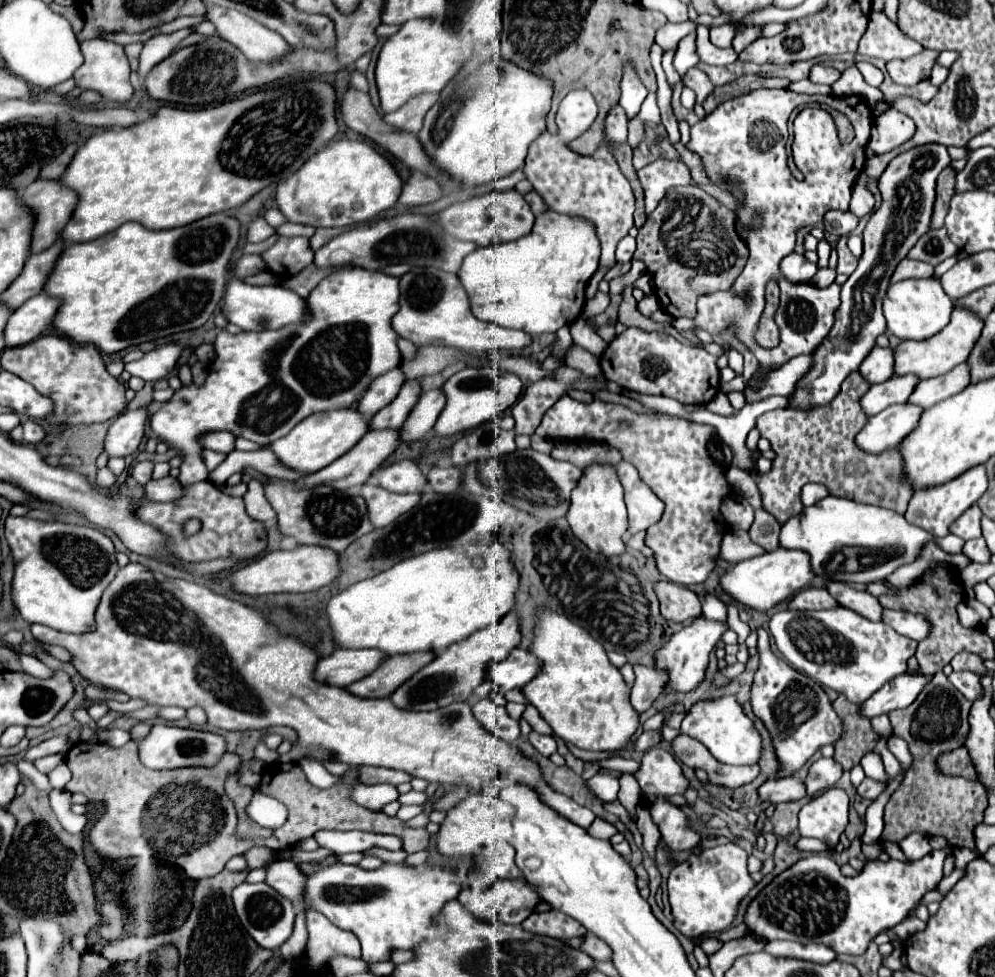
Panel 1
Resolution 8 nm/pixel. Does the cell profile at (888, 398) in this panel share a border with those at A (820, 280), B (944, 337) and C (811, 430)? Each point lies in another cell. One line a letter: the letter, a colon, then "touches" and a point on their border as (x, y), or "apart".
A: apart
B: touches (906, 375)
C: touches (859, 402)

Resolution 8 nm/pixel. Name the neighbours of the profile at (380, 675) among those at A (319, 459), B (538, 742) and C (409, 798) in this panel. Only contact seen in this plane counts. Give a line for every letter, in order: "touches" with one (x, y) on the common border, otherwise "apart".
A: apart
B: apart
C: apart

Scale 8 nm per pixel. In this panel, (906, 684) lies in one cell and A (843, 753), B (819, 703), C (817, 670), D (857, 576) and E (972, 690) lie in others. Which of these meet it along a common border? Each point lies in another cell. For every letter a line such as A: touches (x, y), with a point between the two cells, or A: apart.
A: touches (861, 714)
B: apart
C: touches (882, 685)
D: apart
E: apart

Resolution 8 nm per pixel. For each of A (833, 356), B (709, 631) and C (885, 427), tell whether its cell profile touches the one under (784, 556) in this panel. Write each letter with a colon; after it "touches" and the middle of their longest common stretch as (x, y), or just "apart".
A: apart
B: apart
C: apart

